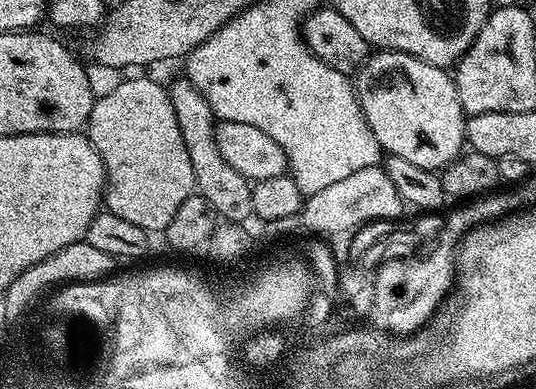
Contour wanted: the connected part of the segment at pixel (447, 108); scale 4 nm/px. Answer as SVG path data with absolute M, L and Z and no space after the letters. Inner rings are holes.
M376 51L373 52L371 56L369 56L368 60L365 61L363 65L360 66L354 77L354 84L356 86L356 98L360 100L362 111L370 123L370 131L374 131L374 135L378 139L380 148L385 154L407 159L410 163L414 163L414 167L422 167L423 169L430 169L433 171L439 171L443 169L444 166L450 164L454 158L460 156L466 145L466 138L464 136L466 114L460 105L460 100L458 99L458 91L456 90L456 82L454 80L453 74L449 72L448 69L440 69L437 65L426 63L414 55Z

